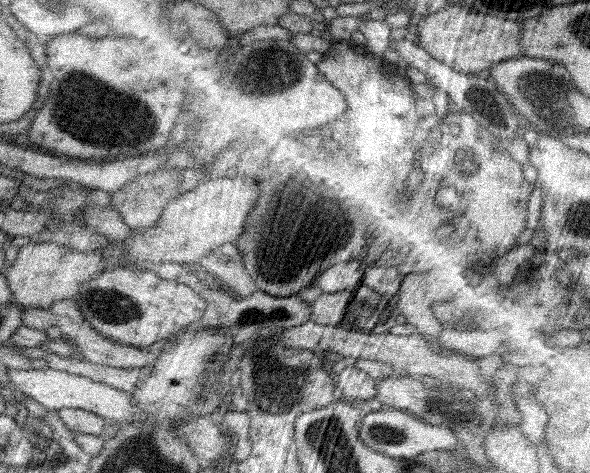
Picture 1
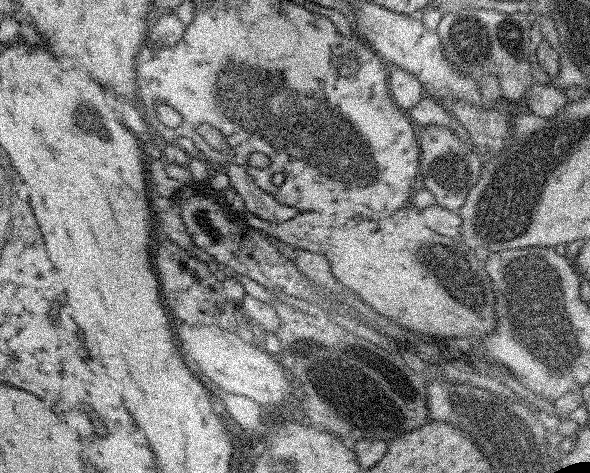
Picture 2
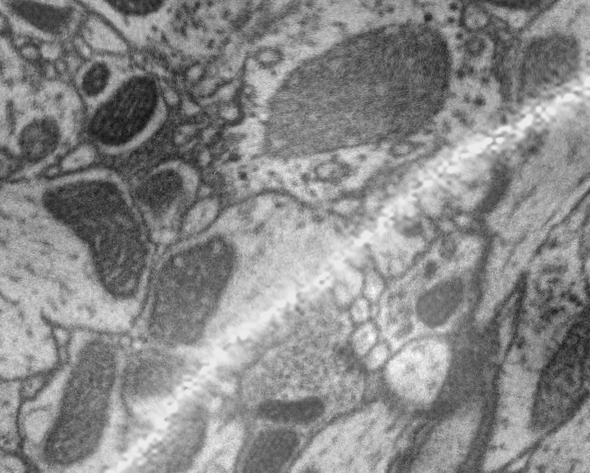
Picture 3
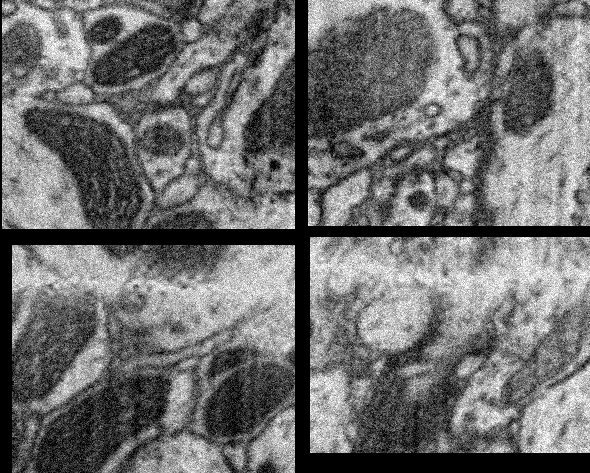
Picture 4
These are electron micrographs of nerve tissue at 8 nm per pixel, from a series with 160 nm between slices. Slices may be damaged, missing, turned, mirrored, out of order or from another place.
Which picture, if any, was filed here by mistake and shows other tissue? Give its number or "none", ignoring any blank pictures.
1

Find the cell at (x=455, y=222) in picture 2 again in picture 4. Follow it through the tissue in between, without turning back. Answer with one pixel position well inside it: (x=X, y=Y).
(x=184, y=187)

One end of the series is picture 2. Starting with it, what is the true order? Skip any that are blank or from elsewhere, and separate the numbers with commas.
2, 4, 3

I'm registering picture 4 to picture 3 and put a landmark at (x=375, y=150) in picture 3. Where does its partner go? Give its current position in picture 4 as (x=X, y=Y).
(x=381, y=126)

